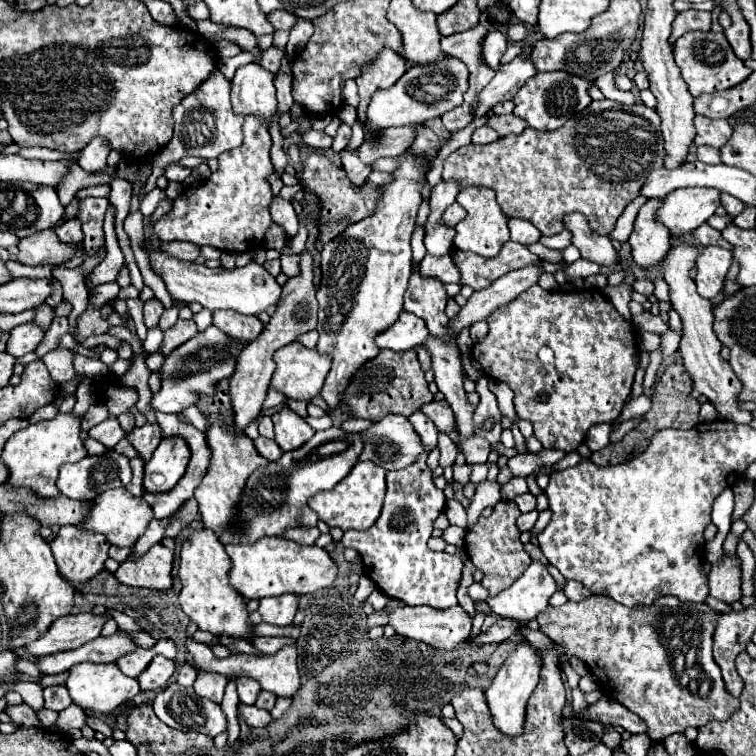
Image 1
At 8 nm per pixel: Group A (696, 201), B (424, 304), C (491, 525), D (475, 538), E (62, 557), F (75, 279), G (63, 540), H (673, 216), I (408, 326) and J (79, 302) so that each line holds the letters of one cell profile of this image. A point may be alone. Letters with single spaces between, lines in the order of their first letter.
A H
B
C D
E G
F J
I

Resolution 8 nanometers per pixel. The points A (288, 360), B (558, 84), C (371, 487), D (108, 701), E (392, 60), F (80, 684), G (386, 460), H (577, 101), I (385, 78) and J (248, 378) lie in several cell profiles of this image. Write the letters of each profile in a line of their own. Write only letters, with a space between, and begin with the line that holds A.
A
B H
C
D F
E I
G
J

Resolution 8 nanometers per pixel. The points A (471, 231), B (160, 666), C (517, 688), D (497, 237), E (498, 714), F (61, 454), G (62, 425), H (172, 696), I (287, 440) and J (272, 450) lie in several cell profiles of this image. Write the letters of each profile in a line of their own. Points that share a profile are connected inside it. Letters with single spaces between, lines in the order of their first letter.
A D
B
C E
F G
H
I
J

